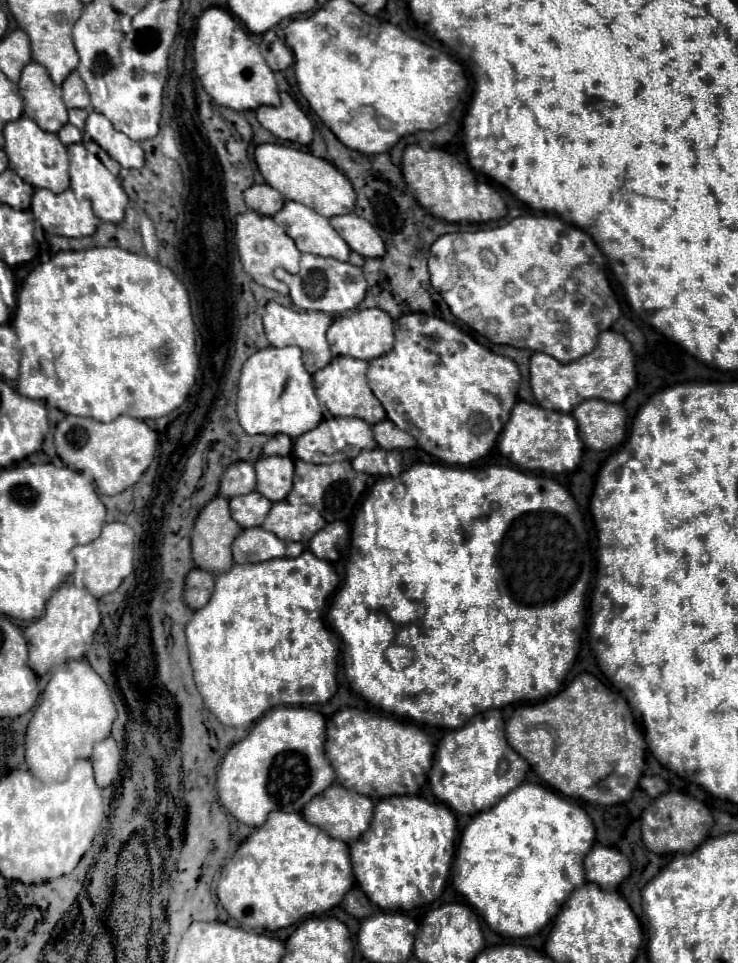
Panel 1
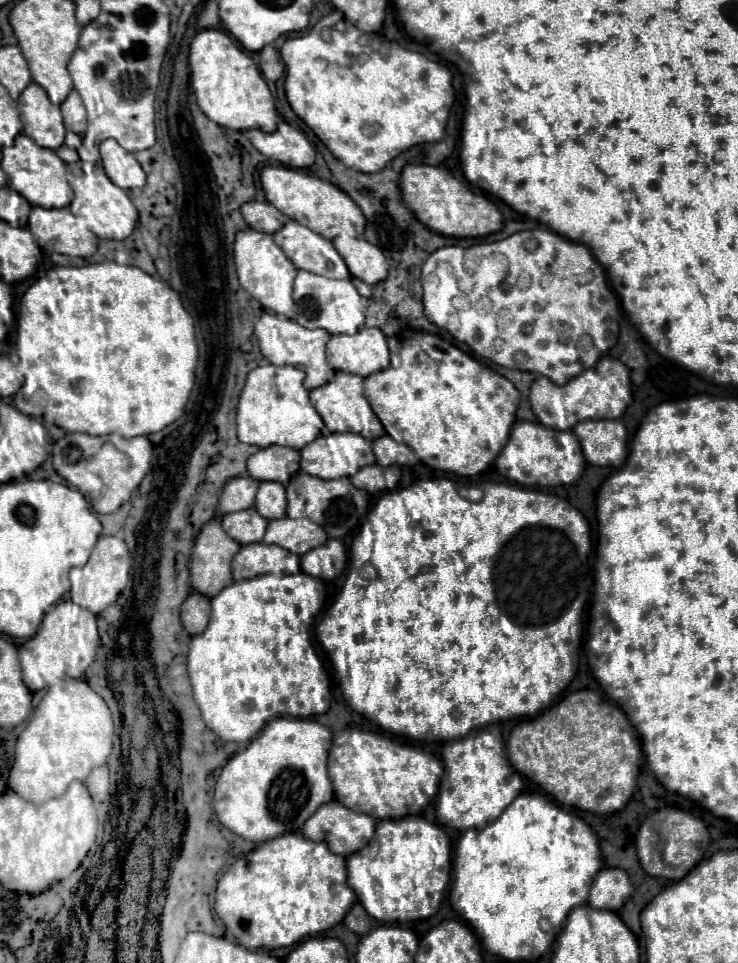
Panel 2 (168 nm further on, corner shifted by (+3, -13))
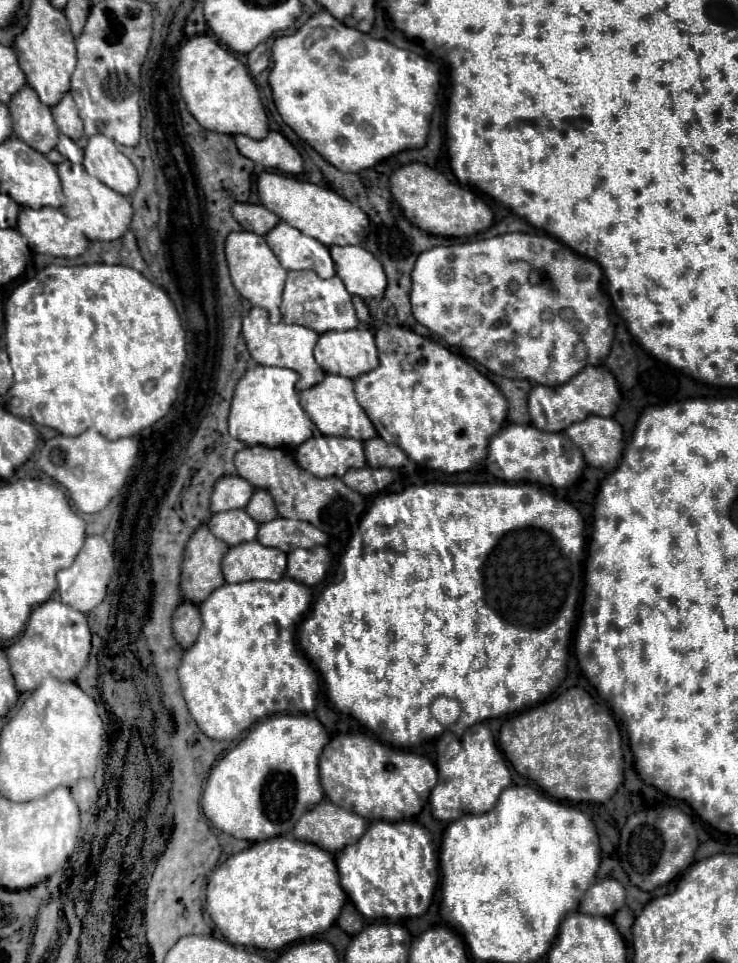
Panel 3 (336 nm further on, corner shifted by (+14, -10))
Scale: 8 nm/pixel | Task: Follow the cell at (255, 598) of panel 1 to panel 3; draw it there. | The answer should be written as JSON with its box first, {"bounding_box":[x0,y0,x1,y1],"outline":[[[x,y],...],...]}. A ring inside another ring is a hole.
{"bounding_box":[178,577,318,741],"outline":[[[290,577],[280,581],[224,583],[202,601],[202,629],[194,645],[184,649],[178,677],[188,711],[204,735],[218,741],[238,739],[254,721],[272,713],[312,713],[316,707],[318,673],[298,649],[296,629],[311,608],[312,589]]]}

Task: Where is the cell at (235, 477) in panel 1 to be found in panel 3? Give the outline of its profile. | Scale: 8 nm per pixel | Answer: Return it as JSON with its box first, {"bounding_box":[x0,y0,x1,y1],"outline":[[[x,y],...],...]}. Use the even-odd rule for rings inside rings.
{"bounding_box":[210,475,254,513],"outline":[[[226,475],[214,485],[210,511],[220,513],[226,509],[244,509],[254,493],[254,487],[238,477],[238,475]]]}

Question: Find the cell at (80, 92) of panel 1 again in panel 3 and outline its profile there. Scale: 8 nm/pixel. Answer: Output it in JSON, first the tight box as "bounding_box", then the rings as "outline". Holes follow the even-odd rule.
{"bounding_box":[52,97,84,141],"outline":[[[62,97],[62,101],[56,107],[52,107],[52,113],[54,113],[54,121],[58,123],[60,133],[70,137],[72,141],[78,141],[82,137],[84,125],[82,125],[82,119],[78,117],[72,97]]]}

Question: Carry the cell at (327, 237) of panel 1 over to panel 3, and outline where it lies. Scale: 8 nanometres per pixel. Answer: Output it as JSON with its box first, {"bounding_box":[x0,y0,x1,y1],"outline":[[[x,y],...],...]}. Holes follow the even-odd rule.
{"bounding_box":[266,221,336,279],"outline":[[[284,221],[266,235],[266,241],[284,269],[314,269],[322,279],[336,275],[328,247]]]}

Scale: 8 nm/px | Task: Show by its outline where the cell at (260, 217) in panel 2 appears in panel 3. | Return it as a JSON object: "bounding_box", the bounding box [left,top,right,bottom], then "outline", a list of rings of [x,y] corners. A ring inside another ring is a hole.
{"bounding_box":[232,203,278,235],"outline":[[[234,203],[232,213],[234,213],[234,219],[242,225],[242,229],[258,235],[266,235],[278,223],[278,217],[272,211],[268,211],[264,205]]]}

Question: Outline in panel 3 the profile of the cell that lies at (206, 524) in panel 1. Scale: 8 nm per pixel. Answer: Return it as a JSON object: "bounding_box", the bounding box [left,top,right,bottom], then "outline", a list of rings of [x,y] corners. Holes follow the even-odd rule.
{"bounding_box":[180,525,228,605],"outline":[[[200,525],[194,531],[184,549],[184,561],[182,561],[180,589],[186,601],[198,605],[214,589],[224,585],[220,563],[226,551],[228,545],[224,541],[218,541],[218,537],[214,537],[206,525]]]}

